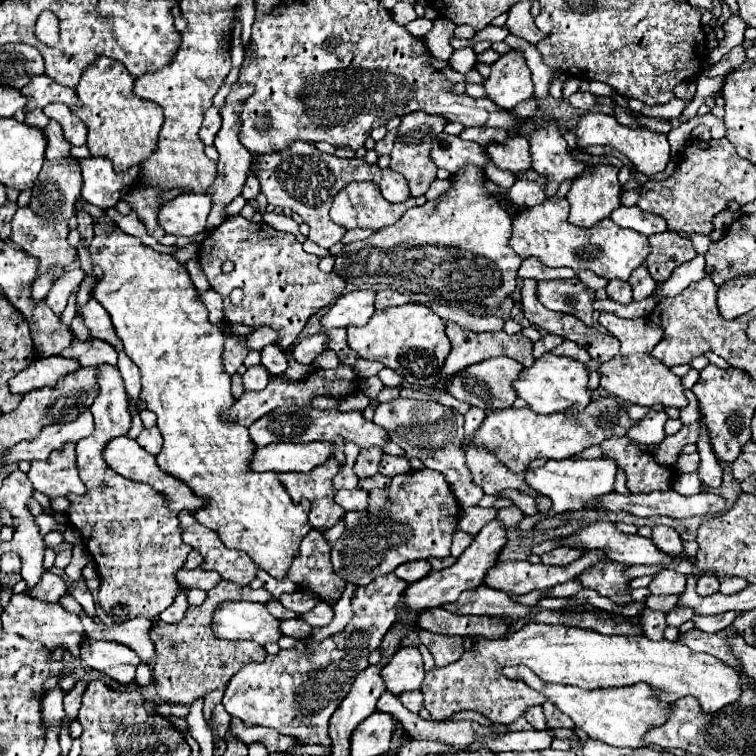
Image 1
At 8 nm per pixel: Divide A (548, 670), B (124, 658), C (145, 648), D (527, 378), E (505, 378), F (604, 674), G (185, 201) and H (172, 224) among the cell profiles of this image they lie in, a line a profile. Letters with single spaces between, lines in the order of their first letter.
A F
B
C
D
E
G H

